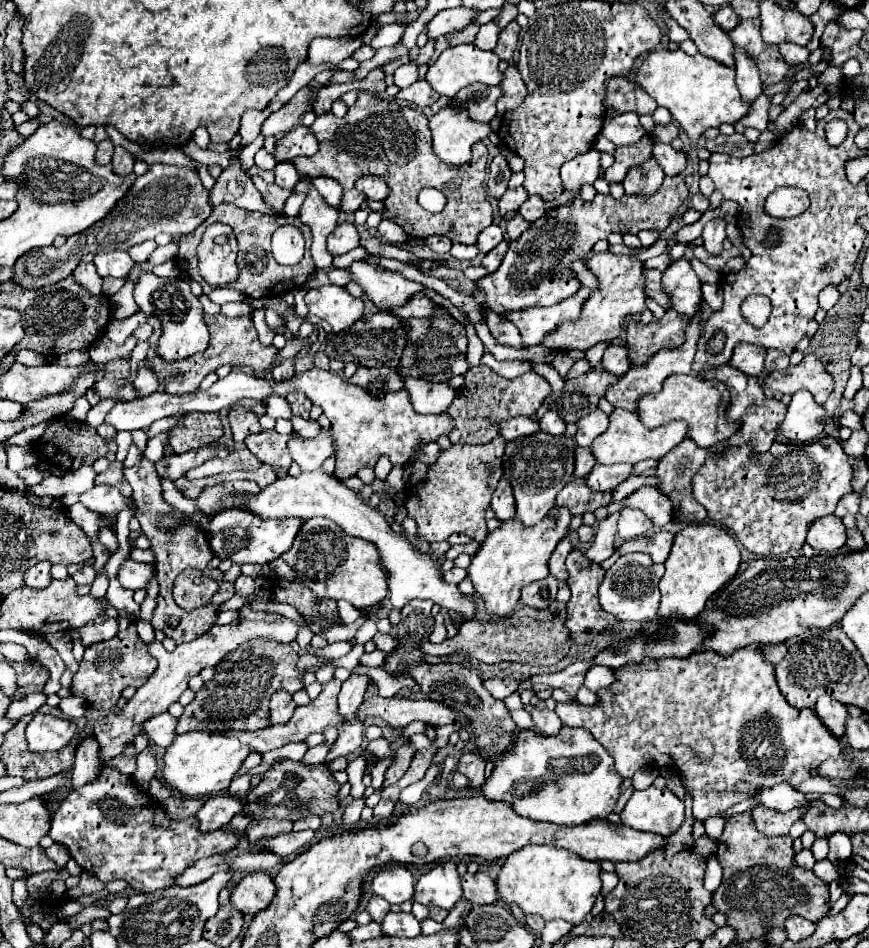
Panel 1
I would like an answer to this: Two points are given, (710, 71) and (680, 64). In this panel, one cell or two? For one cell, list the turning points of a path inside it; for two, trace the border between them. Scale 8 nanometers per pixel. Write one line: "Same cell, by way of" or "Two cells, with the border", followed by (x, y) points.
Same cell, by way of (694, 70)

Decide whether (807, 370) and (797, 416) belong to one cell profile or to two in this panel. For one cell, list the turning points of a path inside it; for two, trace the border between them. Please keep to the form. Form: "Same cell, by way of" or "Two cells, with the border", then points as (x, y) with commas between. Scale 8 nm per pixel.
Two cells, with the border (792, 395), (794, 395), (798, 390), (806, 389), (812, 393), (814, 400), (818, 404), (822, 405)

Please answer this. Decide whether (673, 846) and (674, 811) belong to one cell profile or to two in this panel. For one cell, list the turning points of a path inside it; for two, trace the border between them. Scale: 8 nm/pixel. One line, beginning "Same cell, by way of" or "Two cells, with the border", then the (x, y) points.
Two cells, with the border (665, 839), (671, 834), (674, 834), (684, 823), (684, 801)

